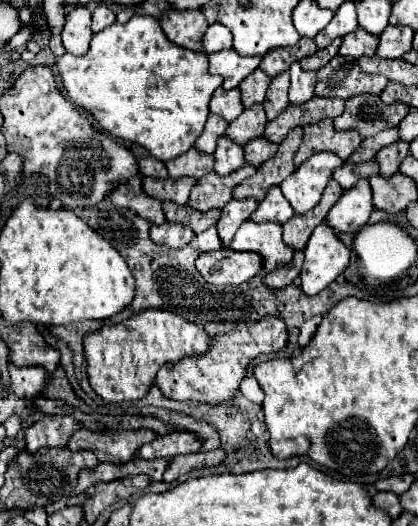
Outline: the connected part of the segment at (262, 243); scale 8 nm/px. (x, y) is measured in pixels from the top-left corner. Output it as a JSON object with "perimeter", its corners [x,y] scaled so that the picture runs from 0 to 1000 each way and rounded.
{"perimeter":[[[586,418],[581,430],[557,449],[548,471],[615,479],[624,490],[634,490],[639,517],[648,517],[677,502],[691,502],[701,490],[701,471],[691,471],[672,452],[667,422]]]}

